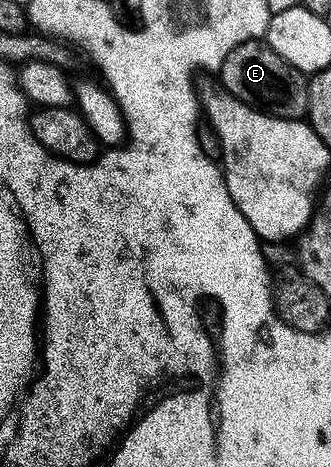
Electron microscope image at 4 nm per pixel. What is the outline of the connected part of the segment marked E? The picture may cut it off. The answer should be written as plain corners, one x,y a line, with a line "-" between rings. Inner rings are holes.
254,40
235,47
223,60
219,71
220,85
225,93
235,96
248,106
273,114
276,118
304,119
309,112
309,84
302,74
283,56
270,48
268,41

